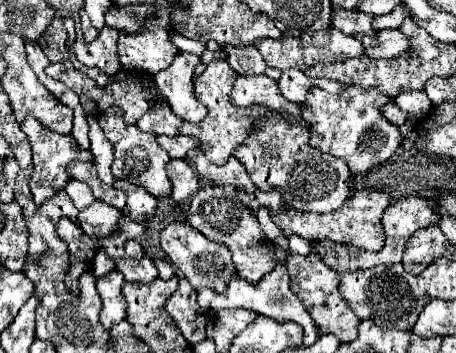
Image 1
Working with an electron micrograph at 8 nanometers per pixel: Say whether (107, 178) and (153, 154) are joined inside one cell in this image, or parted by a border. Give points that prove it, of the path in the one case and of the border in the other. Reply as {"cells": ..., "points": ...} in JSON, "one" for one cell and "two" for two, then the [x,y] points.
{"cells":"two","points":[[96,116],[100,128],[102,128],[106,138],[111,142],[111,147],[113,147],[111,171],[115,179]]}

